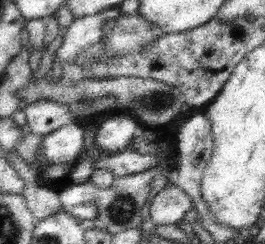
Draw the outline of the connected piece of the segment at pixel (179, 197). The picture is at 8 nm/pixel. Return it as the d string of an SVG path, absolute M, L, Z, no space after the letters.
M173 184L166 186L154 197L149 217L156 225L173 225L194 208L191 196Z

